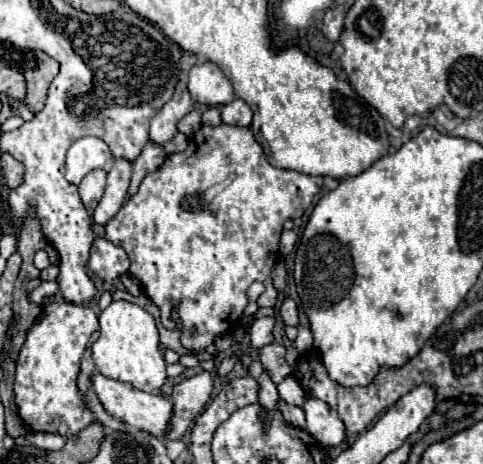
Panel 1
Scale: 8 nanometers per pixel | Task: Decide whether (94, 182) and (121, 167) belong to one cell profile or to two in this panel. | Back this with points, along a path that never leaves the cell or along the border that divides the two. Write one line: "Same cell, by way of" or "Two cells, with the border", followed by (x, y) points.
Two cells, with the border (91, 213), (97, 208), (97, 205), (99, 204), (101, 197), (103, 196), (107, 180), (107, 169)

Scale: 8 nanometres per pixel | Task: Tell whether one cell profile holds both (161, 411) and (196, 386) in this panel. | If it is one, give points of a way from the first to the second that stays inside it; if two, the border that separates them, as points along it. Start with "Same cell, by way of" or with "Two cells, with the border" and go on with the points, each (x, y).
Two cells, with the border (164, 438), (168, 431), (168, 420), (171, 420), (172, 415), (172, 401), (170, 400), (170, 398)

